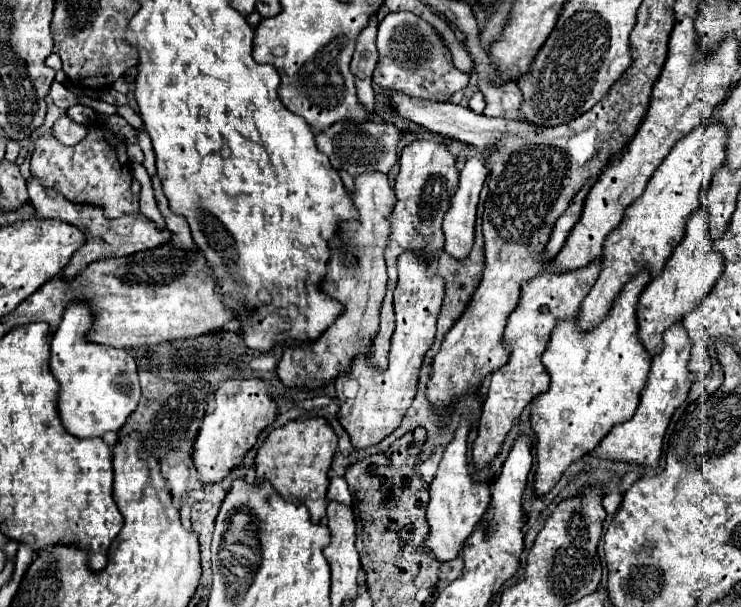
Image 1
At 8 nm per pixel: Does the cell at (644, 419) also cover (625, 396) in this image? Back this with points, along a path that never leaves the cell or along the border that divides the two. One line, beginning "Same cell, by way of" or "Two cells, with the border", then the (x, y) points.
Two cells, with the border (606, 435), (611, 433), (611, 430), (616, 425), (630, 421), (636, 414), (636, 409), (638, 409), (640, 404), (640, 393), (647, 385), (651, 366)

